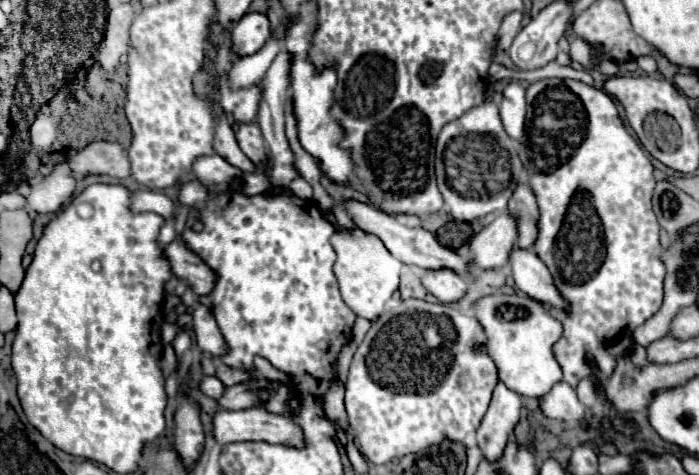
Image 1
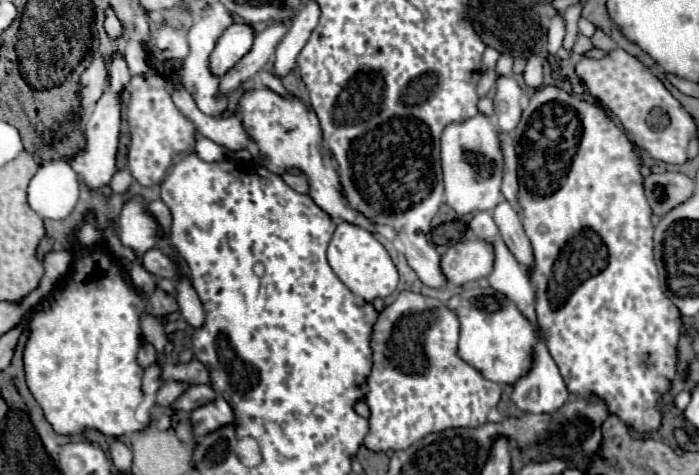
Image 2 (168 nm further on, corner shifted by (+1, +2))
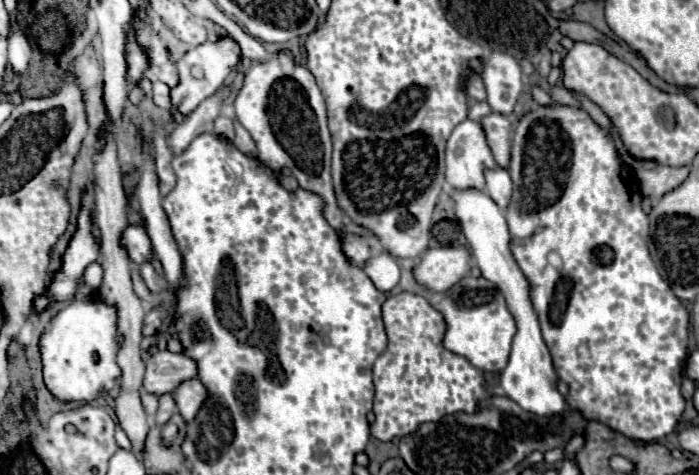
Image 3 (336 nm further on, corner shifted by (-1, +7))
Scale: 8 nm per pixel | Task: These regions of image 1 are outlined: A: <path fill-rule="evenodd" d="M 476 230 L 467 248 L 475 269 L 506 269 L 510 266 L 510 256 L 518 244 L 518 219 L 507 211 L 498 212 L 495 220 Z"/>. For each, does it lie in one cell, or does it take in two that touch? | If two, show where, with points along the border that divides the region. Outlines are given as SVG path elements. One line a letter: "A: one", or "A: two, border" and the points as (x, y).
A: one

